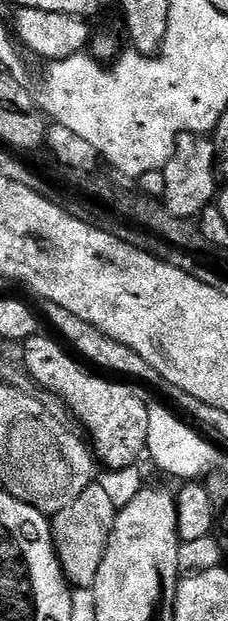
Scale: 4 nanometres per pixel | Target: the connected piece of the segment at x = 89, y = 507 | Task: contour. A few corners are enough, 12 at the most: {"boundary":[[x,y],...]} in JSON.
{"boundary":[[98,483],[52,514],[65,580],[92,589],[117,506]]}

